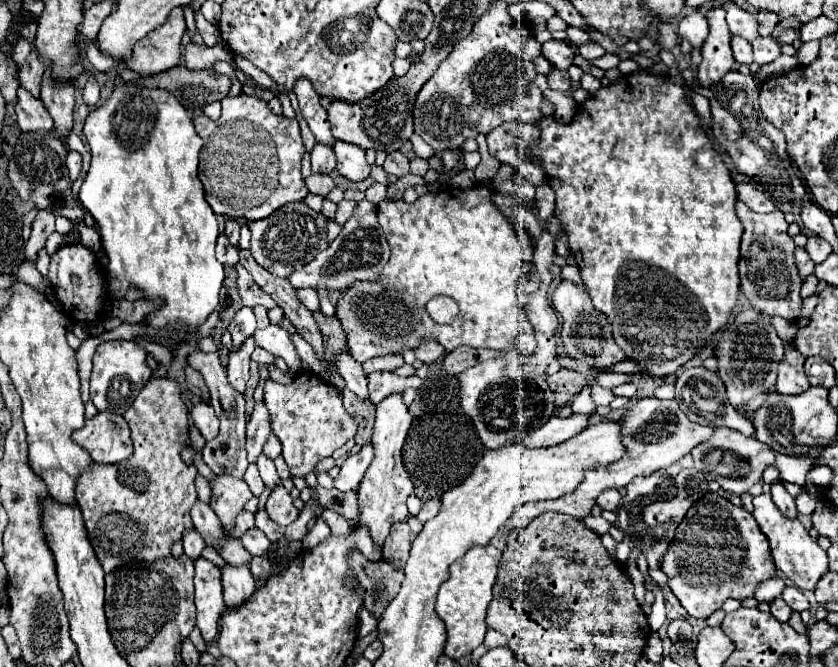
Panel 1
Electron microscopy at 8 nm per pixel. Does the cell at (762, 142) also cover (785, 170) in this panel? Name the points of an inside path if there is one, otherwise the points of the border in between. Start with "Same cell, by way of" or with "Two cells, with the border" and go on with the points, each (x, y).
Same cell, by way of (780, 167)

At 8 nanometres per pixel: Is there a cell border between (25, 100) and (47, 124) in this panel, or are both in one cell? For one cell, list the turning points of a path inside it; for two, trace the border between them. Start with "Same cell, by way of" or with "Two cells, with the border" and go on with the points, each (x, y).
Same cell, by way of (36, 115)

